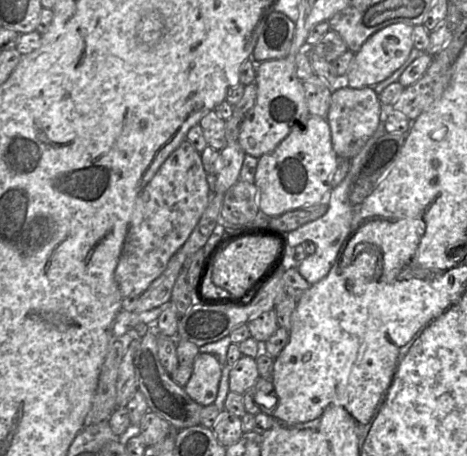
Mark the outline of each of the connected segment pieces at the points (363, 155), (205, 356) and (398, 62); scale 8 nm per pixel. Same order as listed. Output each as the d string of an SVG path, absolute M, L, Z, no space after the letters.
M381 105L380 123L377 130L368 139L360 152L353 159L351 159L350 169L343 181L331 190L327 197L327 201L321 202L328 205L325 214L314 221L308 222L298 227L297 229L286 233L288 246L290 247L296 247L297 245L304 243L305 241L311 241L315 243L316 251L311 255L307 255L302 262L296 263L299 273L310 285L313 285L324 279L338 257L343 242L349 234L351 221L353 219L355 210L355 208L353 208L349 202L350 185L365 163L371 147L383 134L387 133L385 131L385 121L387 117L393 112L395 111L393 110L392 105Z
M200 352L192 367L191 377L183 388L194 401L208 406L218 394L222 365L212 354Z
M404 23L391 24L369 37L360 50L355 53L351 68L348 71L345 85L350 88L360 89L374 87L391 76L408 58L413 46L414 26Z

